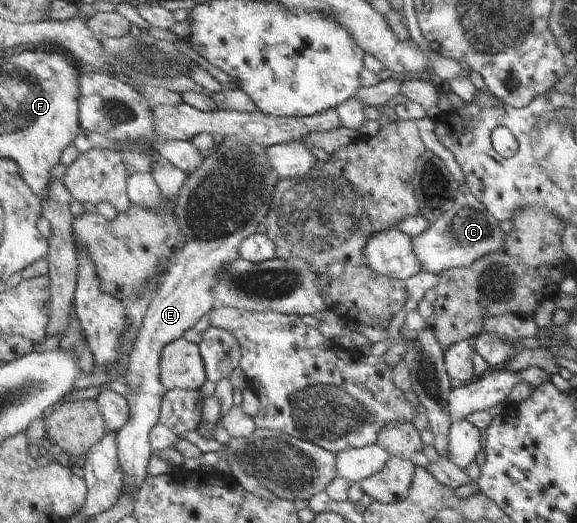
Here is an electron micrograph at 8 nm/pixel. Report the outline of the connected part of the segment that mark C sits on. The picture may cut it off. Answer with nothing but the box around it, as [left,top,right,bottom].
[413,179,507,275]

